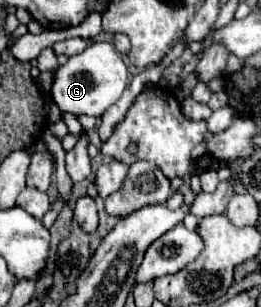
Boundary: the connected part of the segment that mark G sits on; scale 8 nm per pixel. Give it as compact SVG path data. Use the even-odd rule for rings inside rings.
M92 43L88 45L86 51L70 57L68 63L56 71L56 77L52 83L52 99L64 113L102 117L104 111L110 105L114 105L124 93L126 81L128 81L128 71L120 53L114 49L114 45Z

